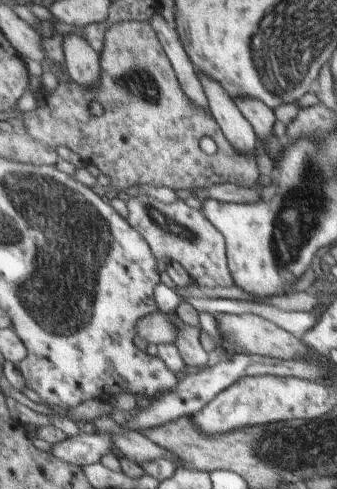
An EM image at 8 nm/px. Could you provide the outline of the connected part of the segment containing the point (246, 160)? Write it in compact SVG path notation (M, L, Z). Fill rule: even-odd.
M122 21L110 28L105 49L101 54L101 63L104 84L95 89L88 90L84 85L76 81L66 82L64 78L60 78L53 91L48 91L42 84L42 88L36 93L38 106L28 111L24 117L27 133L32 138L44 141L46 146L51 148L66 146L78 154L84 163L96 166L104 176L110 178L115 196L125 197L128 188L140 184L165 186L174 190L207 189L230 182L244 188L256 187L256 181L262 175L258 172L255 153L243 155L238 152L217 119L192 102L185 93L172 59L166 52L161 35L150 21ZM92 101L99 102L104 107L102 117L98 117L94 110L89 109ZM204 136L209 136L218 144L216 154L209 155L202 150L200 142Z

